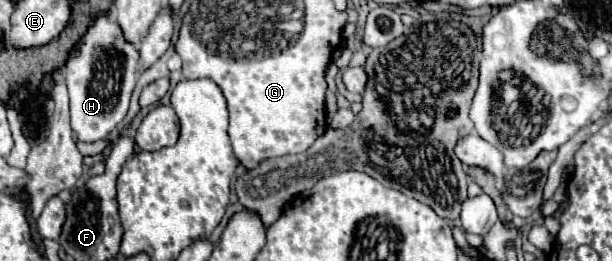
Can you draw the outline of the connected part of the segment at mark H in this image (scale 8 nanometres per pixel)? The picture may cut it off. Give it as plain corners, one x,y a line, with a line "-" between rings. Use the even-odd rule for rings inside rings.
98,16
94,26
90,26
90,30
82,36
78,46
74,46
66,62
70,120
78,142
104,140
124,120
130,94
136,86
136,70
136,48
130,46
126,38
122,38
122,30
118,30
118,24
112,20
112,16

